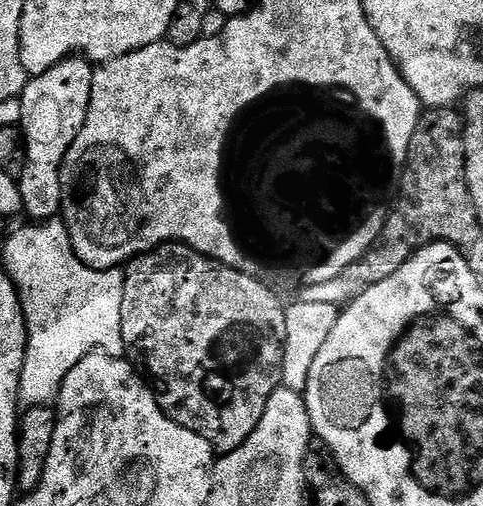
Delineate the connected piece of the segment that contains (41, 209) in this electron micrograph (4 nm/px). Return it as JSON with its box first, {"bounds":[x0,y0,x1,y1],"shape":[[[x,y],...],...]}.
{"bounds":[17,56,95,223],"shape":[[[72,56],[49,68],[49,72],[34,75],[28,81],[21,97],[18,99],[21,108],[19,122],[23,131],[23,143],[27,145],[27,163],[23,169],[23,174],[17,179],[21,200],[23,201],[22,213],[28,214],[28,219],[36,223],[47,221],[54,218],[63,209],[61,204],[61,164],[73,144],[77,140],[77,132],[85,124],[85,116],[89,112],[89,100],[93,92],[93,76],[95,75],[95,66],[88,62],[82,56]]]}

